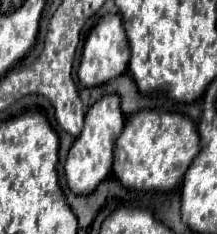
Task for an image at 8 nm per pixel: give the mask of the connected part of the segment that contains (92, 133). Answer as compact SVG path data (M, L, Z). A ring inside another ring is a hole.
M107 94L99 102L95 102L89 112L85 114L85 126L75 144L69 150L67 162L65 162L65 174L67 174L67 184L75 194L91 194L111 172L113 166L113 144L117 136L121 134L125 126L125 116L119 106L119 96L117 94Z

